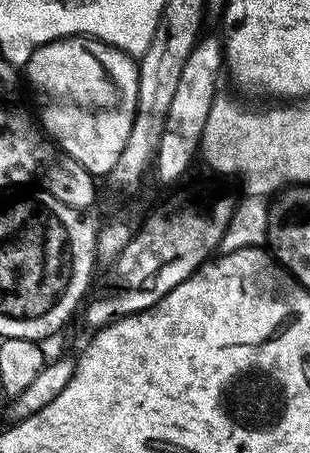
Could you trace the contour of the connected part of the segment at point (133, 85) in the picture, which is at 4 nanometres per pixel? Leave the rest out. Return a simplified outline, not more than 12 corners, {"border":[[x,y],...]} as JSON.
{"border":[[99,40],[34,49],[37,123],[91,176],[125,154],[138,63]]}

